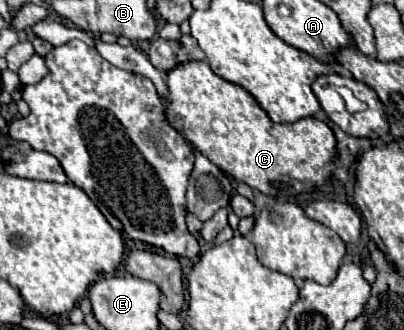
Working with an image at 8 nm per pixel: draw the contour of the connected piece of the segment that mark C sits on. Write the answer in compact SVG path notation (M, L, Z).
M188 62L182 66L176 66L172 72L166 74L168 84L168 100L166 116L168 122L182 132L182 136L202 154L206 154L222 172L232 176L238 182L246 182L250 188L270 194L274 198L284 196L298 196L302 192L326 192L332 188L332 172L336 168L338 148L336 148L336 136L330 130L330 126L314 116L302 118L292 124L276 124L270 120L266 110L256 102L256 98L246 92L242 86L228 82L220 76L216 76L208 62Z

